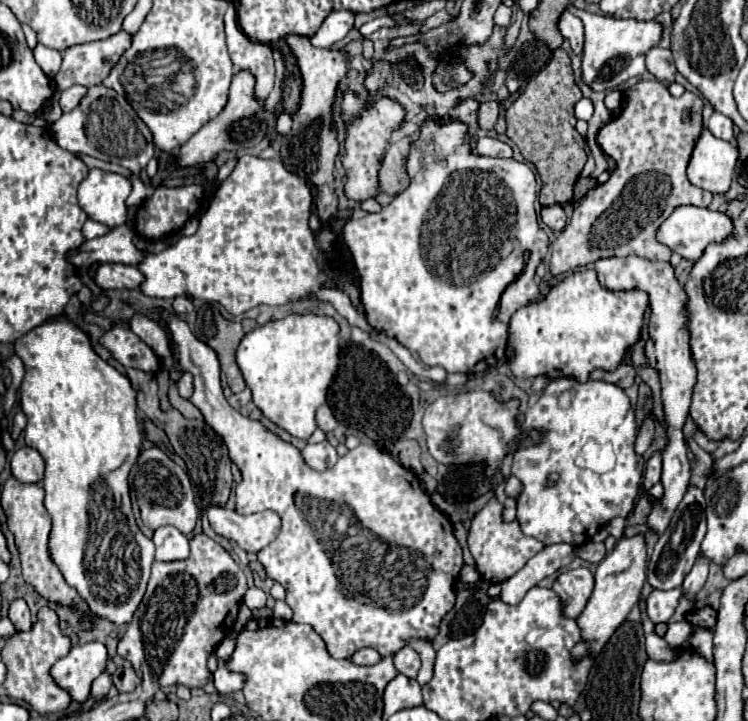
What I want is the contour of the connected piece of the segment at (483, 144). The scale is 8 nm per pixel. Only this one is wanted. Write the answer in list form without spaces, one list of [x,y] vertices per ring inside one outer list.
[[[482,137],[476,143],[474,153],[484,155],[484,157],[512,157],[512,149],[506,143],[498,141],[498,139],[490,139],[490,137]]]

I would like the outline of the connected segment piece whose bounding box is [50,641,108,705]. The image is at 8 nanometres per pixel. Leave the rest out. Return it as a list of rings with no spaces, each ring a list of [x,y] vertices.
[[[100,641],[76,645],[70,653],[54,663],[50,675],[64,687],[76,703],[86,703],[90,697],[92,681],[106,669],[108,651]]]

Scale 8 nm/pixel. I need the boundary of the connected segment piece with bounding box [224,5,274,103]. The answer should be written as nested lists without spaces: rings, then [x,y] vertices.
[[[230,5],[226,15],[226,43],[228,53],[236,69],[246,69],[254,75],[254,97],[264,103],[274,87],[274,59],[272,59],[272,47],[266,43],[252,41],[242,33],[238,19],[236,19],[236,7]]]

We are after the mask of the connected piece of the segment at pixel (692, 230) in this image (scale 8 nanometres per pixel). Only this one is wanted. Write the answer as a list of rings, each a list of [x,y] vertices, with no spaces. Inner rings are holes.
[[[678,207],[656,231],[656,239],[670,247],[670,251],[678,253],[684,259],[696,261],[702,255],[702,249],[706,249],[706,245],[710,243],[718,243],[722,239],[726,239],[732,233],[732,221],[728,219],[728,215],[718,213],[718,211],[710,211],[710,209],[702,209],[702,207]]]

